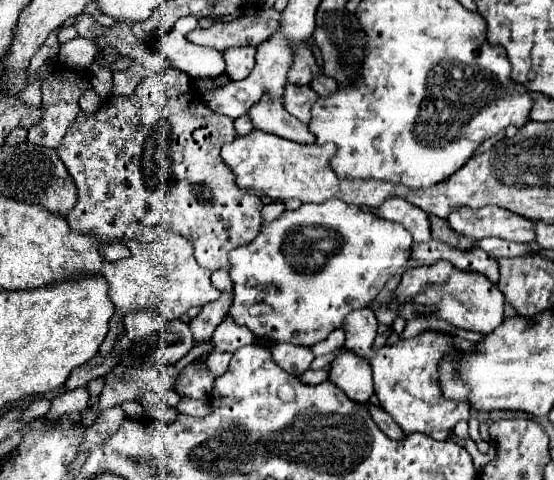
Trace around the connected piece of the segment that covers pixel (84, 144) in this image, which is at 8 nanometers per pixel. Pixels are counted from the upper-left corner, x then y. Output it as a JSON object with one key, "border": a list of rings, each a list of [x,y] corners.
{"border":[[[166,70],[164,74],[154,74],[146,80],[142,80],[138,84],[138,88],[134,90],[132,96],[110,96],[102,108],[94,114],[78,114],[78,118],[72,122],[72,126],[68,126],[66,130],[66,136],[62,138],[60,146],[56,148],[58,150],[58,156],[62,158],[64,166],[68,168],[70,176],[74,178],[74,184],[78,188],[78,202],[76,206],[72,208],[72,212],[68,214],[66,222],[68,226],[72,228],[72,232],[80,232],[80,234],[90,234],[94,238],[110,238],[110,240],[136,240],[134,236],[138,236],[146,226],[150,224],[158,224],[160,220],[168,220],[170,222],[170,228],[178,234],[184,234],[188,240],[192,240],[194,244],[194,256],[198,260],[198,264],[202,268],[208,268],[208,270],[218,270],[218,268],[230,268],[228,264],[228,252],[238,248],[238,246],[244,246],[248,242],[252,242],[252,238],[256,238],[256,234],[260,232],[260,226],[264,224],[262,216],[260,216],[260,210],[262,210],[262,200],[258,196],[252,196],[248,192],[242,192],[236,182],[234,182],[234,174],[232,170],[228,170],[228,166],[222,162],[220,158],[220,146],[224,142],[232,142],[236,138],[236,130],[234,130],[234,120],[224,116],[224,114],[216,114],[212,110],[208,110],[204,104],[202,104],[202,96],[198,94],[198,90],[194,88],[194,82],[192,78],[188,78],[188,74],[180,72],[180,70]]]}

